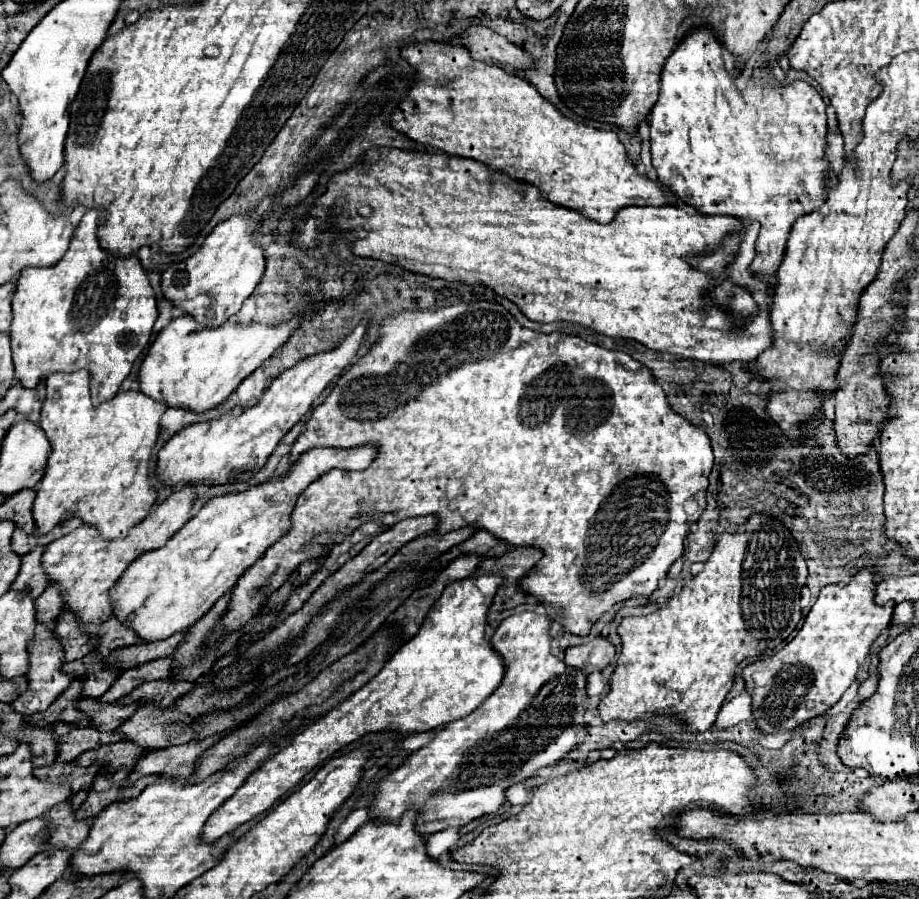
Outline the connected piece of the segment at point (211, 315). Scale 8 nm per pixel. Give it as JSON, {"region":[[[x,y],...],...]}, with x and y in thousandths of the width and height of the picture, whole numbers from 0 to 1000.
{"region":[[[255,238],[233,254],[222,267],[218,278],[202,291],[189,291],[176,303],[176,327],[189,340],[196,340],[200,349],[207,349],[213,358],[224,365],[239,363],[255,352],[266,334],[279,323],[287,305],[287,280],[274,269],[279,254],[285,249],[285,240]]]}

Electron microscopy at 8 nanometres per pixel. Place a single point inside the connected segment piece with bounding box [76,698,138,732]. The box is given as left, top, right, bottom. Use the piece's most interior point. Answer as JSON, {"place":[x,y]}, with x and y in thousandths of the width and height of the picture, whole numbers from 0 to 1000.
{"place":[118,798]}

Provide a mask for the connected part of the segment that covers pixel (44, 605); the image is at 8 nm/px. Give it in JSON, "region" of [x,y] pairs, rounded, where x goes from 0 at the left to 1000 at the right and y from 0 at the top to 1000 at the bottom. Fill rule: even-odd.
{"region":[[[57,652],[50,654],[48,661],[44,661],[39,667],[37,667],[37,676],[39,676],[39,690],[46,692],[52,701],[59,699],[59,692],[65,683],[65,676],[67,676],[67,670],[63,665],[65,661],[61,656],[57,656]]]}

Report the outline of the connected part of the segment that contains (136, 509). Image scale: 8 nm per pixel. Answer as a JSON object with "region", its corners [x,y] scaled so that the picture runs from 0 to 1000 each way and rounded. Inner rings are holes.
{"region":[[[94,412],[83,416],[57,416],[50,423],[50,445],[44,461],[44,476],[48,478],[57,505],[44,538],[39,541],[37,581],[44,594],[52,594],[63,581],[72,576],[87,576],[91,583],[102,585],[115,601],[137,598],[146,583],[155,581],[170,556],[168,543],[163,543],[163,503],[172,487],[172,467],[178,461],[181,449],[170,447],[155,436],[133,436],[122,445],[102,452],[98,443],[98,418]]]}

